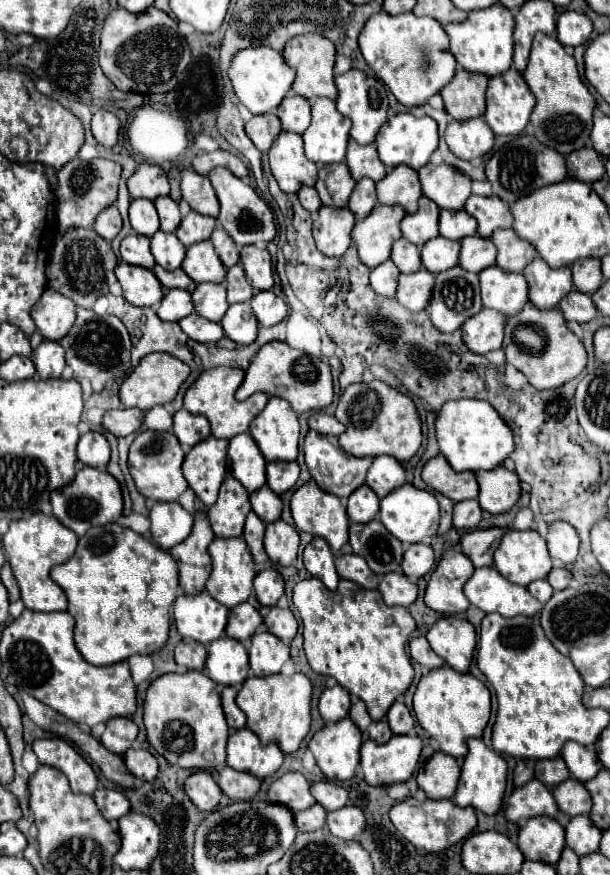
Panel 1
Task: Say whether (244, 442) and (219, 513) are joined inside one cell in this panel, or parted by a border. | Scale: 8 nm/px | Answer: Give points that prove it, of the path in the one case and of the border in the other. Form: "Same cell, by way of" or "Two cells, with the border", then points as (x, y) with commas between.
Two cells, with the border (229, 475), (232, 475), (235, 479), (237, 479), (237, 481), (240, 481), (241, 485), (244, 485), (245, 489), (250, 494)

